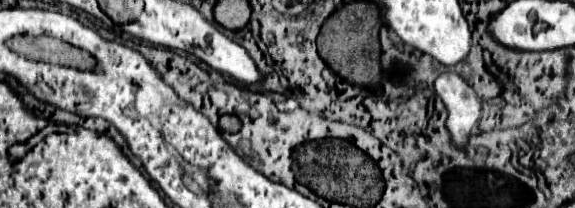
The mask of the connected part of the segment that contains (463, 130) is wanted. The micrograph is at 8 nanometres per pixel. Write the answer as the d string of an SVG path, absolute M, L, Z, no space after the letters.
M442 73L436 79L434 89L448 109L446 125L452 145L460 151L466 151L472 129L480 117L480 101L476 91L456 73Z

